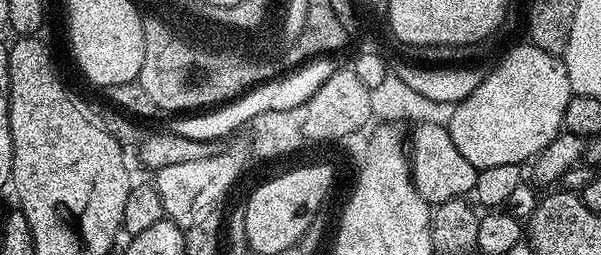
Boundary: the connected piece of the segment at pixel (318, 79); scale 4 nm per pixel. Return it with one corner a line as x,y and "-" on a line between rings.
332,55
313,57
296,67
293,73
286,74
280,81
272,79
264,82
255,89
249,90
243,97
237,98
225,106
219,106
208,114
190,113
173,118
171,125
168,125
169,130
174,134
182,135
183,138
195,141
218,141
224,136
227,138
234,134
256,115
270,111
291,111
294,108
305,106
314,93
326,83
326,79
330,79
330,75
334,75
341,69
341,62
336,62
336,60
337,58

